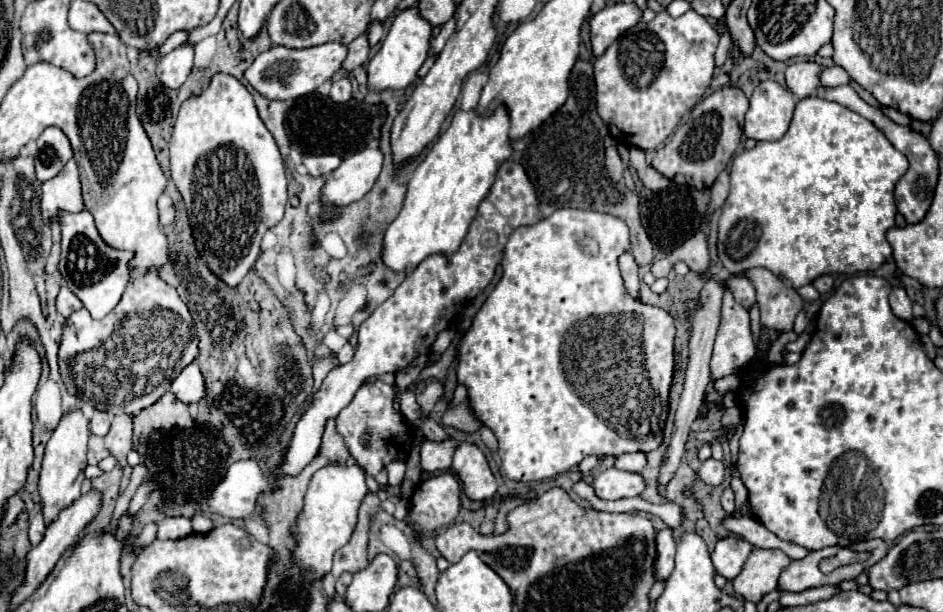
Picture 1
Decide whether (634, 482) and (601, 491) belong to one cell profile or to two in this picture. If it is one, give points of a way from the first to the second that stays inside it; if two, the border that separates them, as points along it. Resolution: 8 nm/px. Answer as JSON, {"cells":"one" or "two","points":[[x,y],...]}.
{"cells":"one","points":[[615,480]]}

